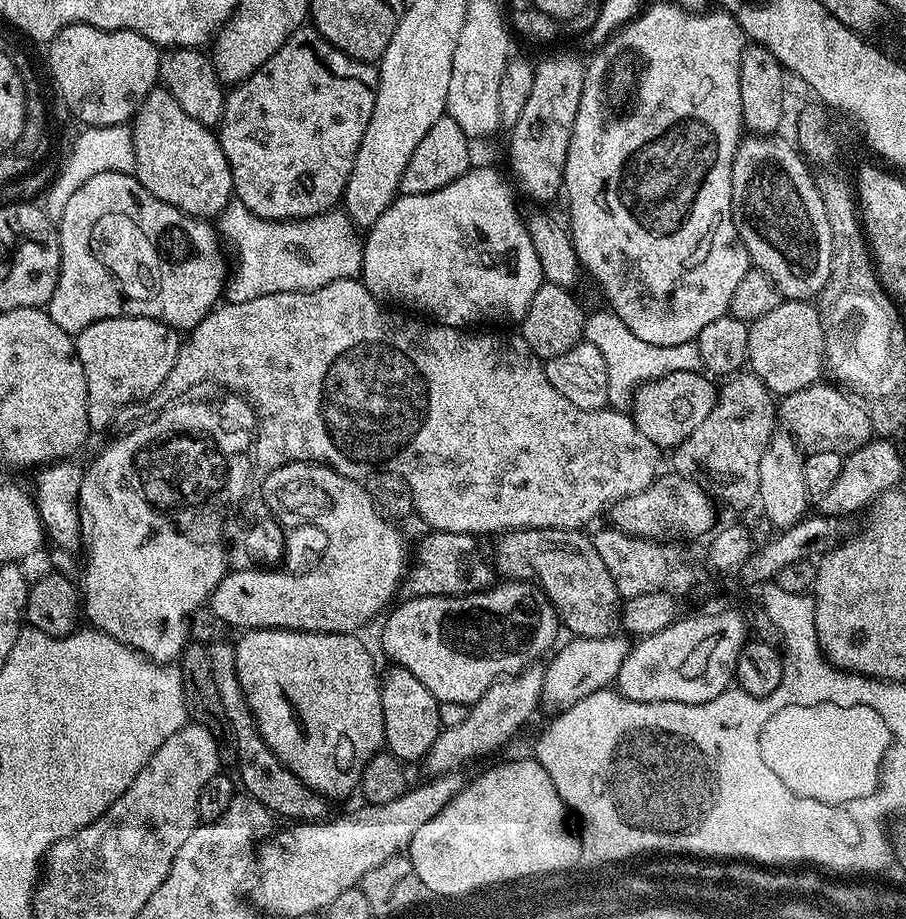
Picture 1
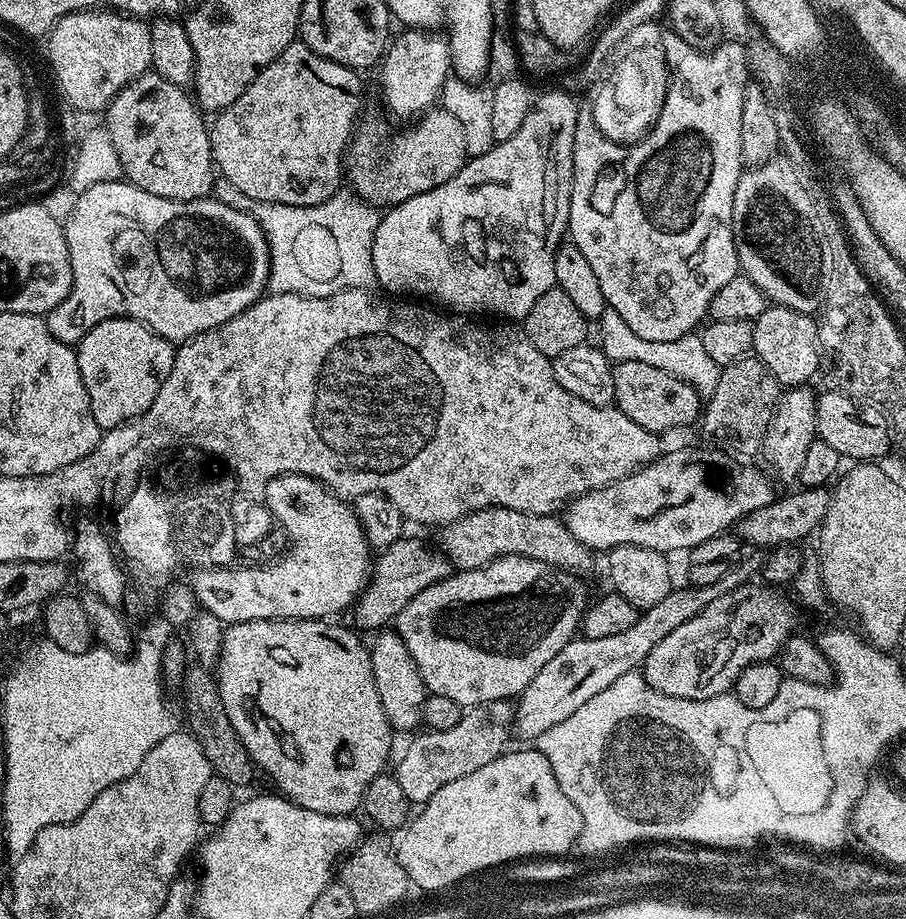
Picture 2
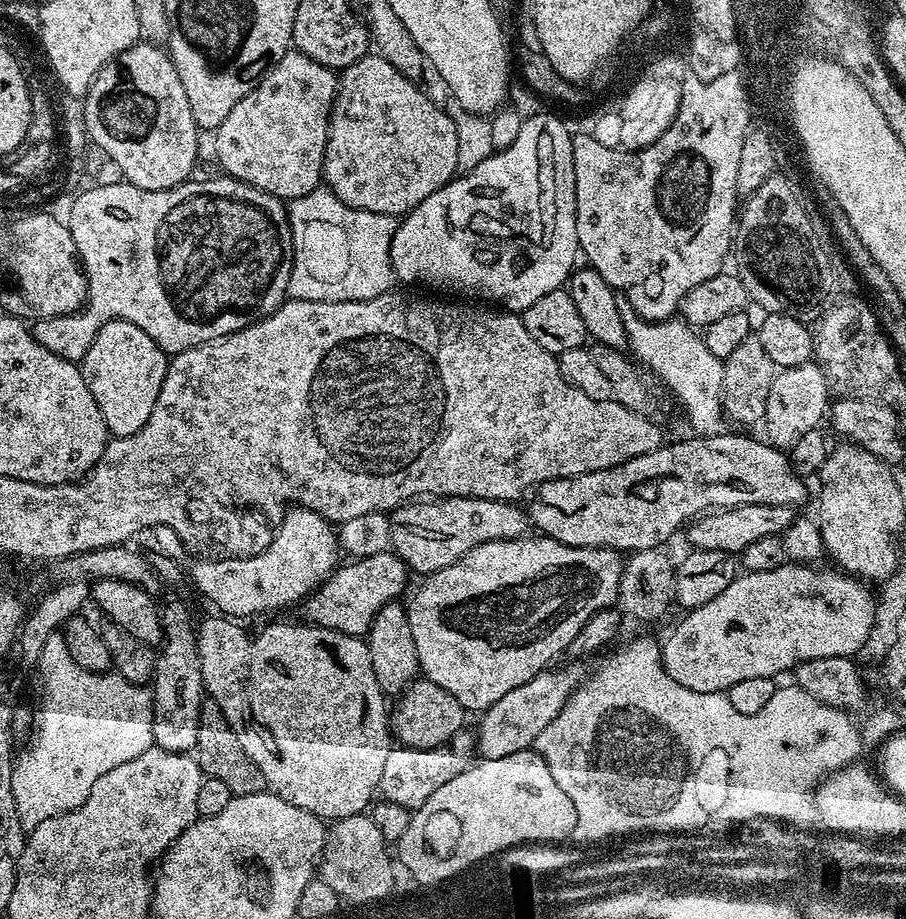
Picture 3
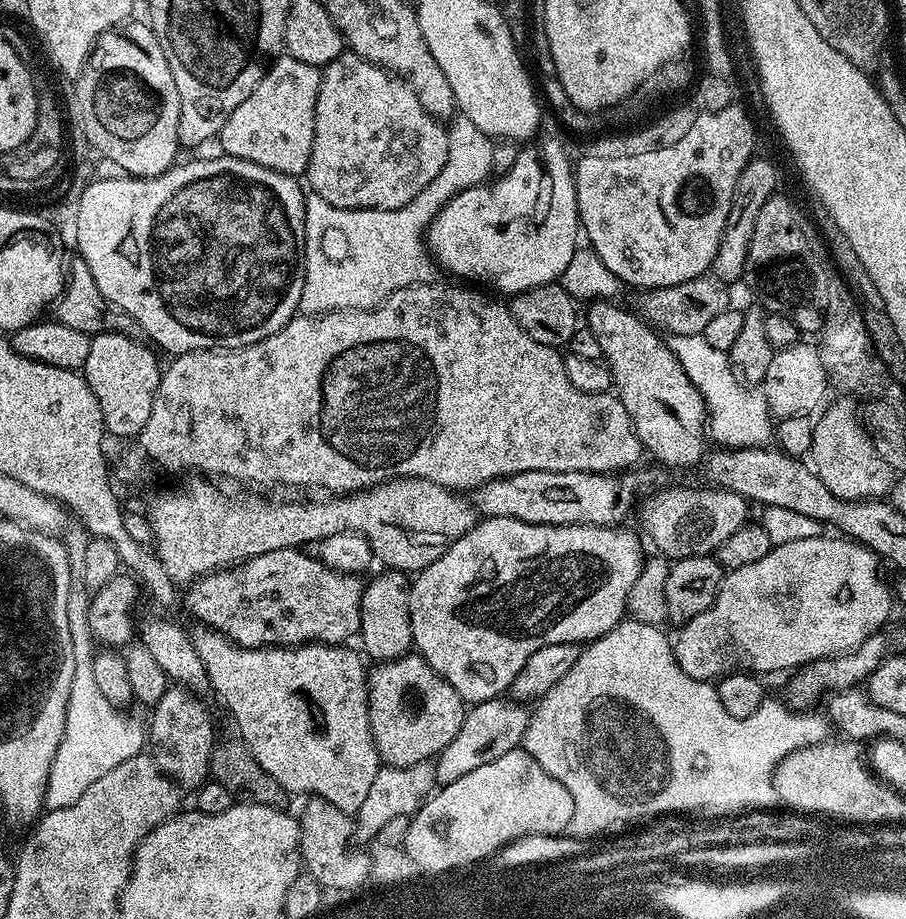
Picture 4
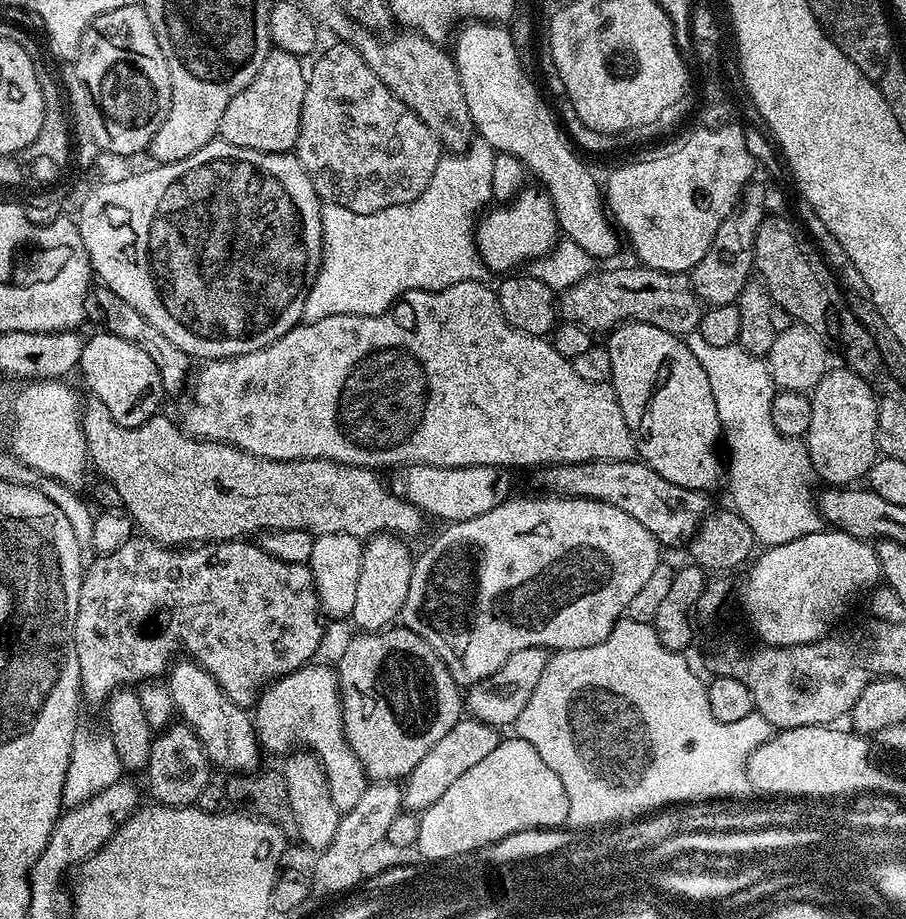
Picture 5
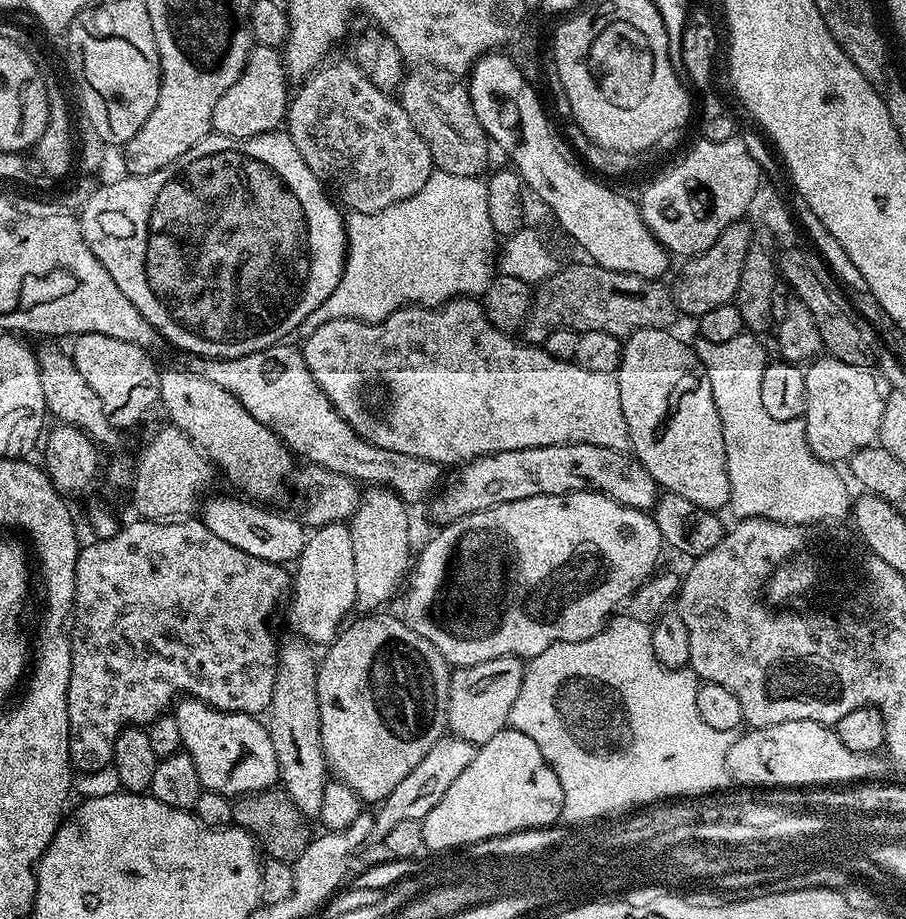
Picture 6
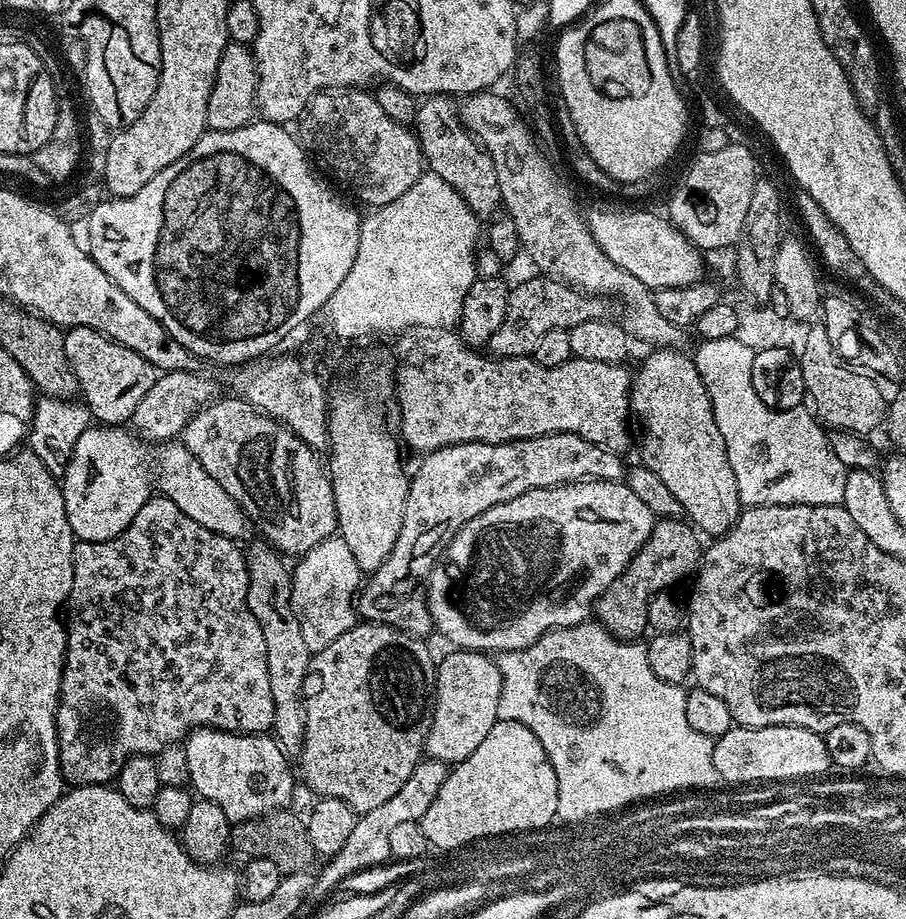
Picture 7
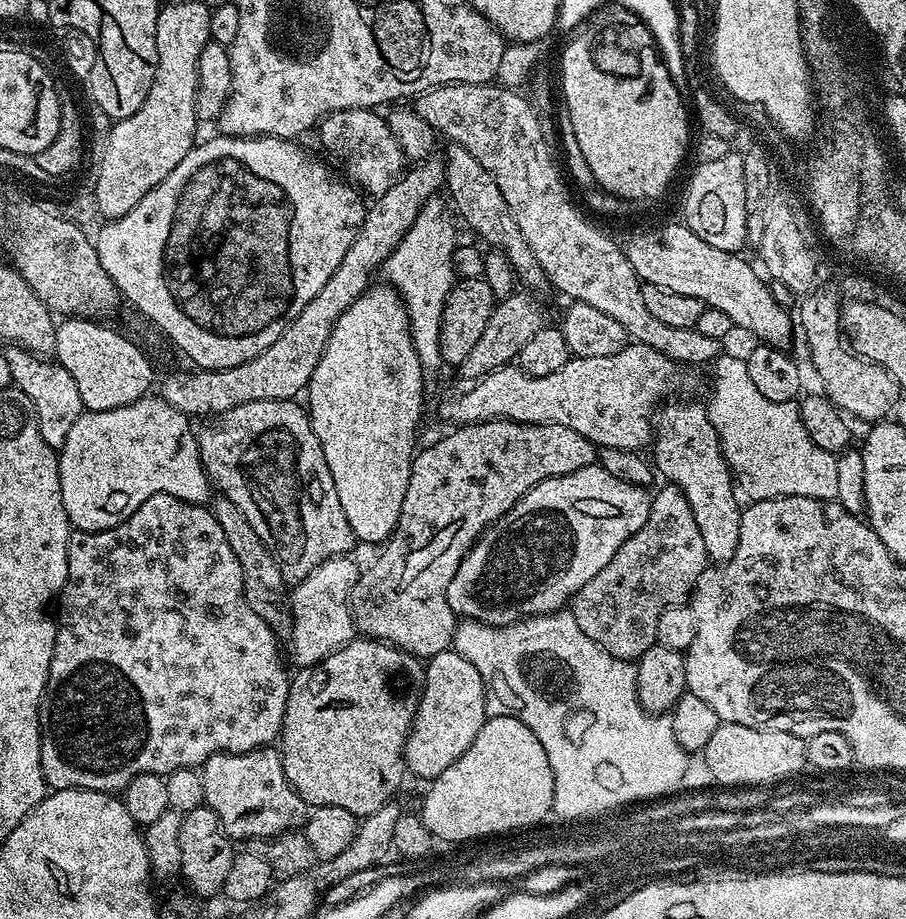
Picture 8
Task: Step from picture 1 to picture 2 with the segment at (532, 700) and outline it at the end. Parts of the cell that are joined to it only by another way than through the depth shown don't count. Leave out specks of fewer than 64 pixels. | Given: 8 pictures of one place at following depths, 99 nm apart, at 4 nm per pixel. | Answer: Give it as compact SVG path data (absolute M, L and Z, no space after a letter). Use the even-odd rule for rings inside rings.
M495 700L467 709L461 715L458 726L450 726L450 730L424 730L416 734L421 736L413 735L394 769L398 786L402 786L409 802L423 806L431 796L438 794L438 790L442 790L442 786L458 782L458 778L466 778L466 774L474 774L474 770L482 770L482 766L504 755L509 747L508 732L510 736L513 728L513 701Z

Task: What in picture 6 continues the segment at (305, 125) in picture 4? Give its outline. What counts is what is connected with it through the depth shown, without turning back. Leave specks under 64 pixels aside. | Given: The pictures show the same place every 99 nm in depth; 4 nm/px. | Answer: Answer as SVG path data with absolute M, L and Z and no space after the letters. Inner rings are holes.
M256 44L250 50L246 66L242 74L238 74L238 82L218 98L218 106L214 106L214 118L212 119L212 132L217 136L229 136L235 140L245 140L258 134L275 132L285 123L288 115L288 101L290 99L290 88L288 92L290 77L284 66L284 57L279 51L270 46Z

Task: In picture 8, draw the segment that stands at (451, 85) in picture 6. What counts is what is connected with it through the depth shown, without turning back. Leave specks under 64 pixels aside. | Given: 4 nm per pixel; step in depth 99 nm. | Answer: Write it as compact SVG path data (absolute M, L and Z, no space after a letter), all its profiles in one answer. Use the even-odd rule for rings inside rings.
M452 144L449 149L445 159L445 185L446 192L452 195L453 205L451 204L451 207L454 212L454 207L456 207L457 213L455 212L455 215L457 217L460 215L488 243L488 246L491 246L495 251L506 254L510 266L516 271L517 281L525 289L547 289L549 287L548 276L542 270L542 266L538 266L538 258L534 258L534 250L530 250L526 238L522 238L522 230L518 230L518 222L514 222L514 214L510 214L510 206L506 206L506 198L502 198L502 190L498 190L498 182L494 178L490 178L490 174L486 170L482 170L482 162L478 162L478 158L474 158L474 154L467 152L461 144Z

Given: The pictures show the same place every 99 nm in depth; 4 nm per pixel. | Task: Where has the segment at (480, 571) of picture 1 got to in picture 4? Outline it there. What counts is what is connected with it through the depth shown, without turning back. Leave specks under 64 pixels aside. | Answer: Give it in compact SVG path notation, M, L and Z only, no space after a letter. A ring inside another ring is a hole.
M283 548L282 550L270 550L266 554L252 556L249 560L243 561L239 566L231 570L217 570L208 573L206 576L193 580L187 585L188 608L192 611L192 620L207 624L208 627L221 632L223 636L228 637L234 644L242 648L262 648L265 646L295 646L297 644L338 644L343 645L345 642L357 635L360 631L360 607L362 606L362 596L364 594L365 581L354 572L335 572L330 566L326 566L319 558L308 556L300 548Z

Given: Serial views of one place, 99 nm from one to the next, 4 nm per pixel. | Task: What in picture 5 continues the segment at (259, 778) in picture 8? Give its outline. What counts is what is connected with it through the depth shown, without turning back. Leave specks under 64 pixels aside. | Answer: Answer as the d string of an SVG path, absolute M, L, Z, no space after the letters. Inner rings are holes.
M191 658L177 659L166 673L166 683L176 703L179 719L183 723L189 724L194 730L194 734L198 734L198 738L208 755L208 761L213 766L217 769L225 768L225 773L228 774L247 774L259 765L256 763L260 760L262 745L258 739L253 717L245 709L238 707L234 702L230 702L230 698L226 698L226 694L218 686L218 682L201 664L197 664Z

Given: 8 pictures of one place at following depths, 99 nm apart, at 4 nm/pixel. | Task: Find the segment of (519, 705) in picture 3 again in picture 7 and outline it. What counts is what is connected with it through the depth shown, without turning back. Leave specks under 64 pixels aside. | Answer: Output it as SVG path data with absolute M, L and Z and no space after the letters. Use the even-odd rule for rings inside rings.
M421 759L414 774L410 774L410 778L406 778L402 790L398 790L398 794L394 794L394 798L382 802L382 806L378 806L374 810L357 815L354 831L342 846L342 850L338 850L338 854L330 857L325 863L328 865L320 873L315 873L310 893L311 899L323 901L325 898L331 897L341 887L343 880L350 875L388 864L392 860L390 833L402 822L420 821L423 818L426 810L430 810L430 802L434 802L434 798L438 798L438 790L442 790L442 782L446 782L449 771L449 765L443 764L441 760Z

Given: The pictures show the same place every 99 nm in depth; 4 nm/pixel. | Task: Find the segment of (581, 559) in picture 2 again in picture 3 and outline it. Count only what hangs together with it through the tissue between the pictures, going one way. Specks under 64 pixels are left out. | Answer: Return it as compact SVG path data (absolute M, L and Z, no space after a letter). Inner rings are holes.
M445 496L401 504L390 519L393 523L391 551L413 573L423 574L454 566L458 558L470 554L474 546L482 546L482 542L513 540L530 528L527 511L519 503L473 496Z

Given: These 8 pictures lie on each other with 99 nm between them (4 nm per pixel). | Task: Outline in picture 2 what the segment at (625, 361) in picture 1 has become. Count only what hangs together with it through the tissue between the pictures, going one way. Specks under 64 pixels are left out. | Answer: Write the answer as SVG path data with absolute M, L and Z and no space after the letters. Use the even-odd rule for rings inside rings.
M611 310L605 311L600 317L598 327L600 327L601 340L599 343L609 360L647 362L649 366L658 366L658 370L666 370L666 374L674 374L682 378L690 386L694 386L694 390L702 398L709 398L714 394L722 368L714 362L714 358L710 358L710 354L706 354L706 350L702 350L699 335L689 334L674 342L646 342L646 338L638 338L638 334L634 334L634 330L630 330L630 326L622 322L620 315Z

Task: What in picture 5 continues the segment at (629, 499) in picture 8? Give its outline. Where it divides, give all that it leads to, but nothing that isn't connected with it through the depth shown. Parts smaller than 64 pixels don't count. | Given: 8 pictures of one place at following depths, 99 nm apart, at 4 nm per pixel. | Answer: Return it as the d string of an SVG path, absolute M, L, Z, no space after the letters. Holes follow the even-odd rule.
M548 494L545 500L504 500L494 510L487 514L478 514L478 518L470 518L466 522L448 524L445 532L425 550L415 557L412 573L410 574L410 590L406 590L406 602L402 613L402 624L405 628L412 629L444 660L444 665L450 674L461 686L471 686L480 680L486 680L495 674L510 658L510 654L518 654L518 650L527 648L547 648L549 650L563 650L565 648L585 648L594 646L604 641L614 630L614 626L627 613L630 598L638 594L638 590L654 574L654 570L662 563L662 546L642 526L630 518L618 506L610 506L601 500L581 500L579 498L561 498L556 494Z

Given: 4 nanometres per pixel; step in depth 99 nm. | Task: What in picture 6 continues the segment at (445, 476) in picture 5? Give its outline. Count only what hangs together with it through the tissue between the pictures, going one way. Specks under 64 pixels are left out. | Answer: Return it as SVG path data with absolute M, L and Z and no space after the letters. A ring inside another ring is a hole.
M292 342L272 344L269 348L229 360L189 355L186 367L188 371L204 376L206 382L214 382L214 386L222 386L222 390L238 398L240 405L255 420L275 432L288 451L299 459L301 456L304 462L349 476L361 485L368 484L364 486L387 488L409 506L422 503L428 495L431 497L442 484L441 465L426 458L414 458L410 454L375 448L363 440L340 417L330 398L318 386L306 366L303 351L297 345L295 348L288 343Z

